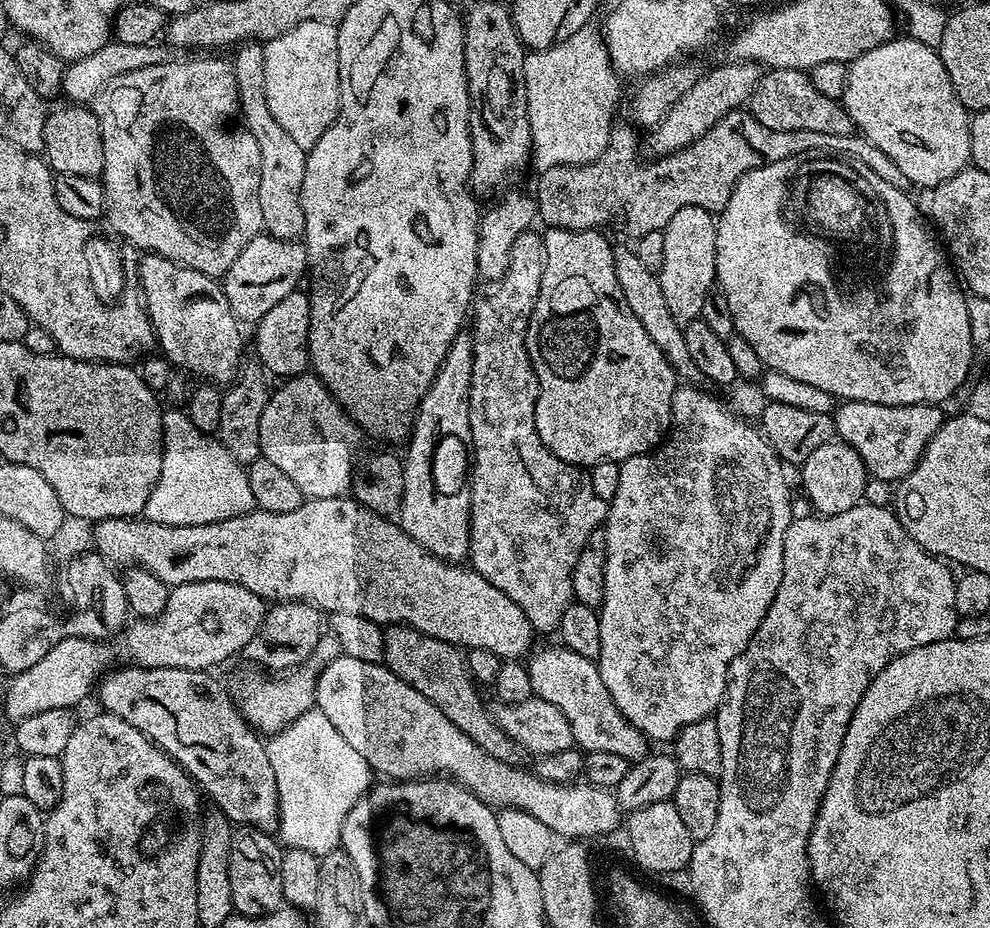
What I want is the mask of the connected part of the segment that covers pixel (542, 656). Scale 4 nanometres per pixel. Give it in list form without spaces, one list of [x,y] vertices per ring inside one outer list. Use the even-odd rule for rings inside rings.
[[[563,646],[555,647],[537,647],[527,657],[533,697],[558,706],[558,710],[566,714],[575,747],[585,753],[609,752],[630,762],[643,760],[649,755],[650,741],[614,706],[614,698],[610,698],[610,690],[606,690],[606,682],[602,682],[597,661],[582,658],[582,654],[574,654],[574,650]]]

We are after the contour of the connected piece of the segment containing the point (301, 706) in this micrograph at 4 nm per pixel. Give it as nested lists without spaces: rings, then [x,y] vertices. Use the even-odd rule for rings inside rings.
[[[332,634],[321,635],[318,646],[310,654],[305,664],[283,674],[260,674],[264,676],[248,676],[234,688],[234,703],[244,721],[257,733],[275,734],[286,726],[290,726],[302,714],[306,714],[316,703],[316,683],[320,671],[341,655],[340,643]]]

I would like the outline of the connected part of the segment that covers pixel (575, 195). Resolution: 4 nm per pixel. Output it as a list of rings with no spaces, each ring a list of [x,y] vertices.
[[[747,110],[726,114],[702,138],[681,152],[653,159],[653,164],[636,161],[638,132],[635,127],[627,127],[613,127],[609,144],[596,161],[577,167],[554,166],[536,176],[536,210],[539,219],[549,224],[549,229],[590,232],[613,228],[631,238],[663,232],[670,218],[674,218],[682,206],[698,206],[718,214],[730,200],[730,194],[742,174],[761,168],[763,164],[782,162],[782,158],[791,156],[800,158],[805,154],[835,154],[840,158],[851,158],[856,164],[870,166],[882,182],[890,182],[890,186],[898,186],[898,190],[911,193],[914,188],[910,178],[898,170],[895,162],[862,135],[766,130],[766,126],[762,126],[762,122],[755,120]]]

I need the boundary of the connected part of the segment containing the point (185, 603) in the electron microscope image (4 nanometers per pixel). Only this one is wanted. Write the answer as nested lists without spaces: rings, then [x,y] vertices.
[[[190,582],[175,585],[168,593],[166,608],[162,610],[162,614],[151,618],[133,619],[122,634],[111,642],[68,637],[58,642],[34,666],[30,666],[24,672],[15,673],[11,677],[12,685],[4,696],[4,712],[12,722],[19,722],[34,714],[42,714],[42,710],[75,709],[75,704],[82,703],[91,692],[93,695],[98,681],[117,661],[137,668],[177,668],[195,672],[212,670],[215,664],[230,659],[235,652],[236,655],[243,653],[250,638],[254,638],[256,631],[262,626],[265,611],[266,601],[258,594],[246,590],[246,586],[230,582]]]

